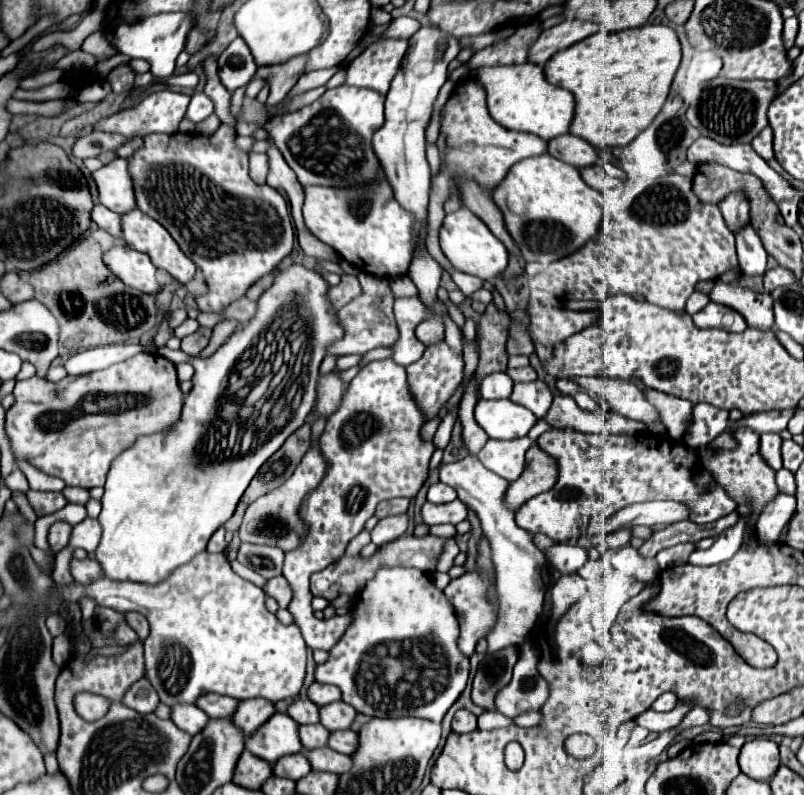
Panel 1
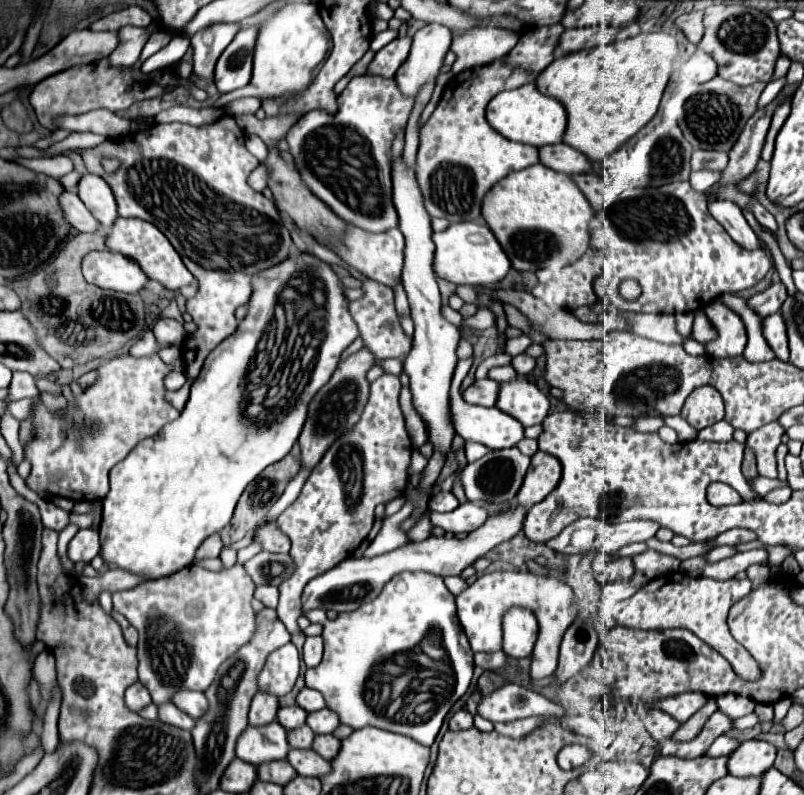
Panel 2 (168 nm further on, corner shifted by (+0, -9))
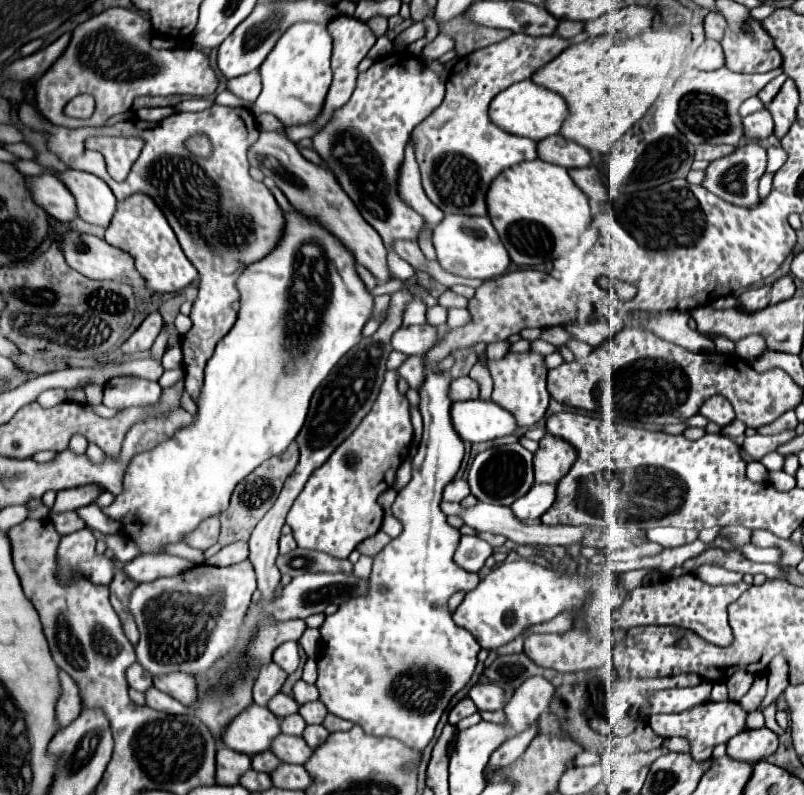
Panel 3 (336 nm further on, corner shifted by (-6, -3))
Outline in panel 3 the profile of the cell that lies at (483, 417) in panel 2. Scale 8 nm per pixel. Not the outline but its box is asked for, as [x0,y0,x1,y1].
[452,400,518,442]

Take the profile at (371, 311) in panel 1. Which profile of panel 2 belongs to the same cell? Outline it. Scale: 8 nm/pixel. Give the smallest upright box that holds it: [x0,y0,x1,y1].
[350,280,412,360]

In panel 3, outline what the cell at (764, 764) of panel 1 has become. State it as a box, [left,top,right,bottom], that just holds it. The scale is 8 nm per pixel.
[726,728,778,764]

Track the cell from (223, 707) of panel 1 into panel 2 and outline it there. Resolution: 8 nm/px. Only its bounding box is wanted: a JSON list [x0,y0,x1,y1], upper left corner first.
[172,690,208,720]

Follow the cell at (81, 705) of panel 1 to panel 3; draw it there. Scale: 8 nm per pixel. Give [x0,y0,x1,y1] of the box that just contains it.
[128,664,154,692]

